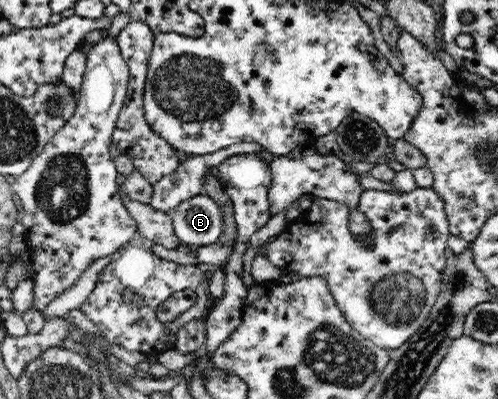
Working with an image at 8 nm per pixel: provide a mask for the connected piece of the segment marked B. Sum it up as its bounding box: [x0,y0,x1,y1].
[170,193,224,246]

